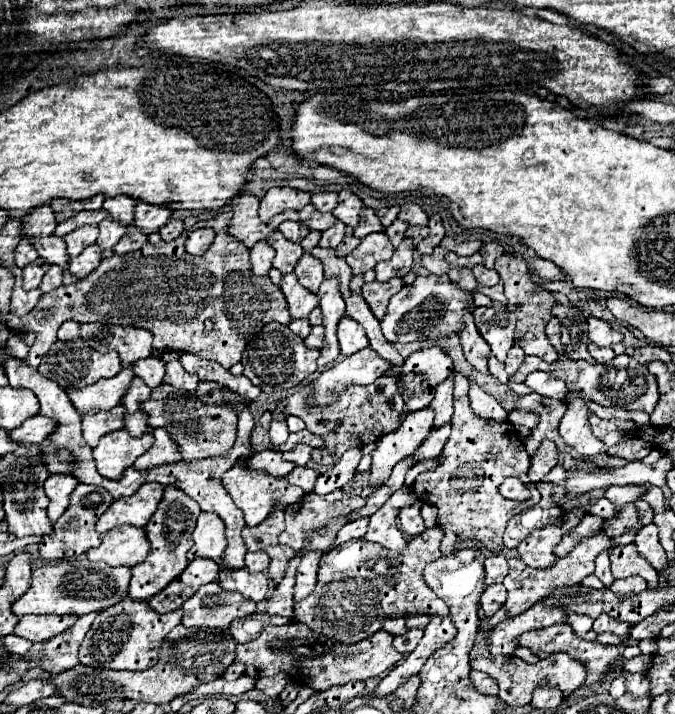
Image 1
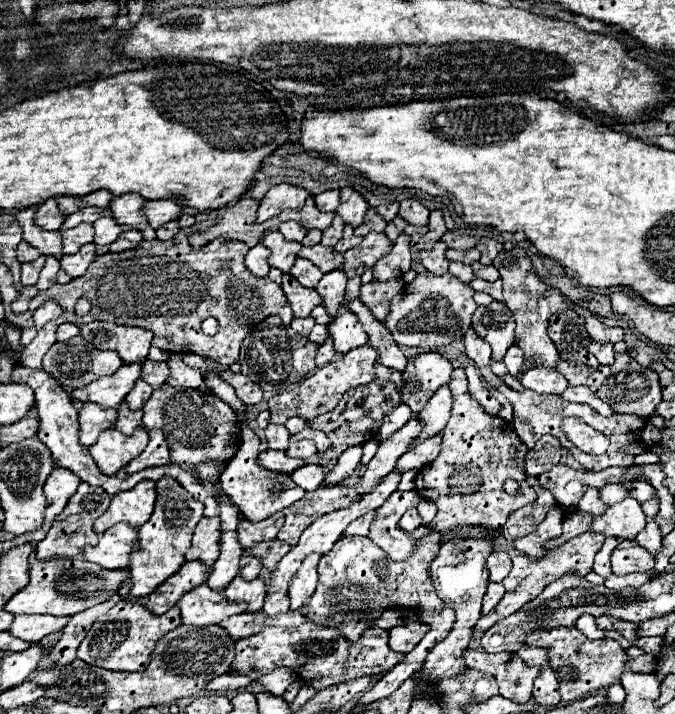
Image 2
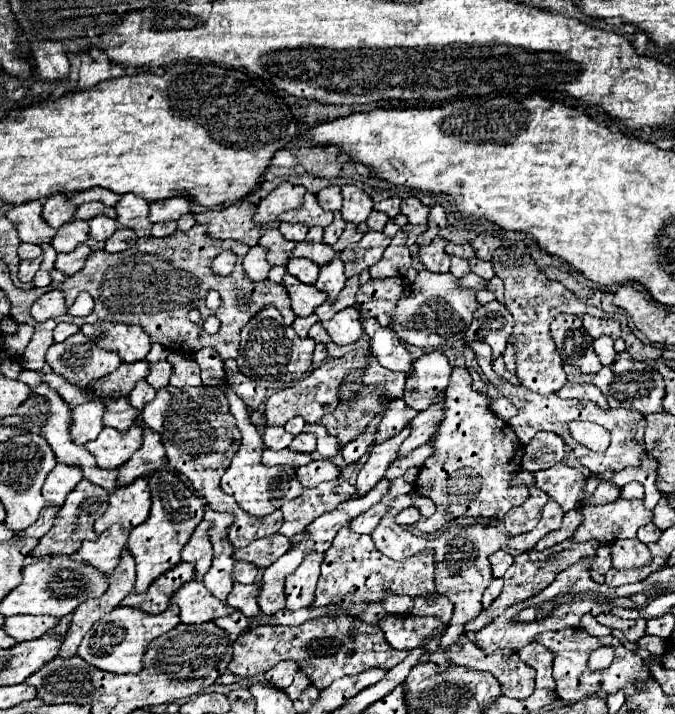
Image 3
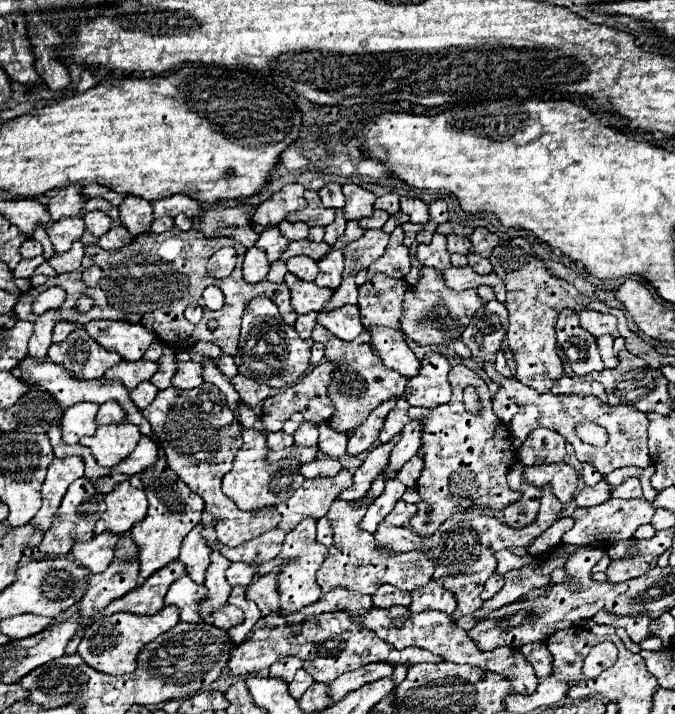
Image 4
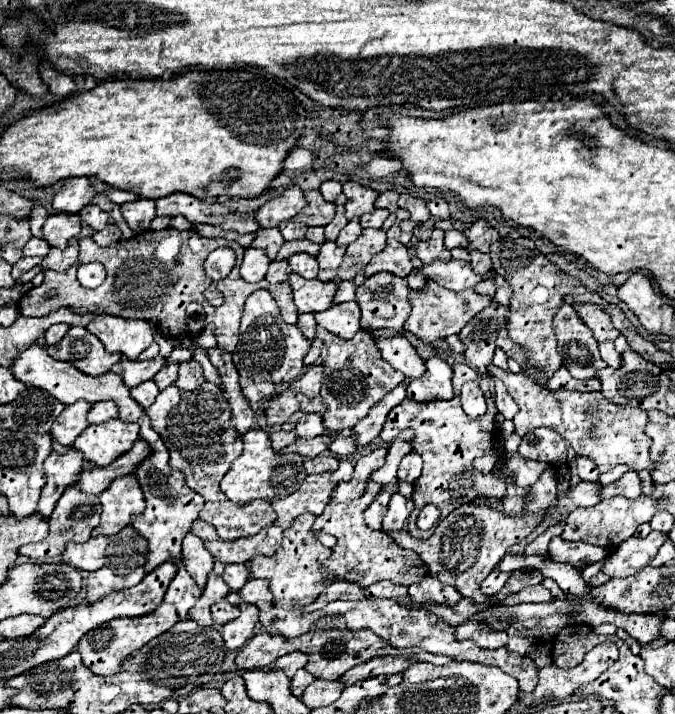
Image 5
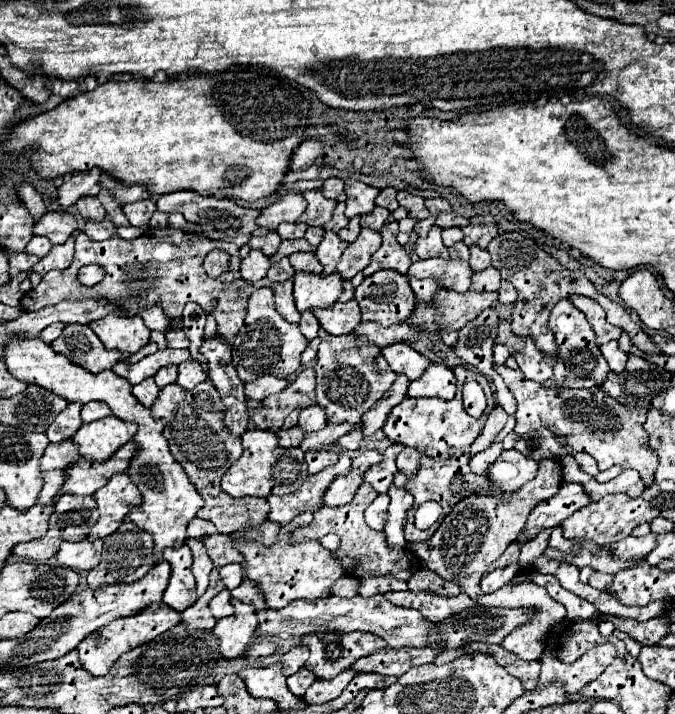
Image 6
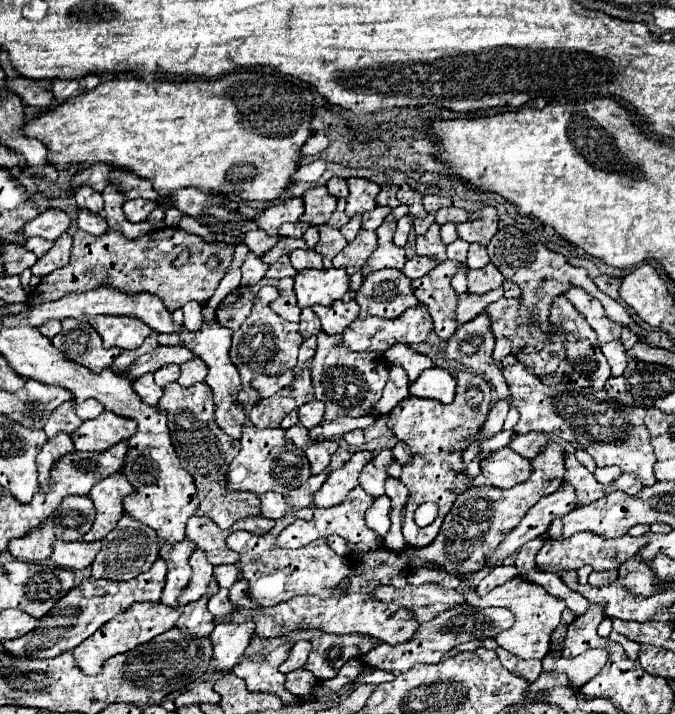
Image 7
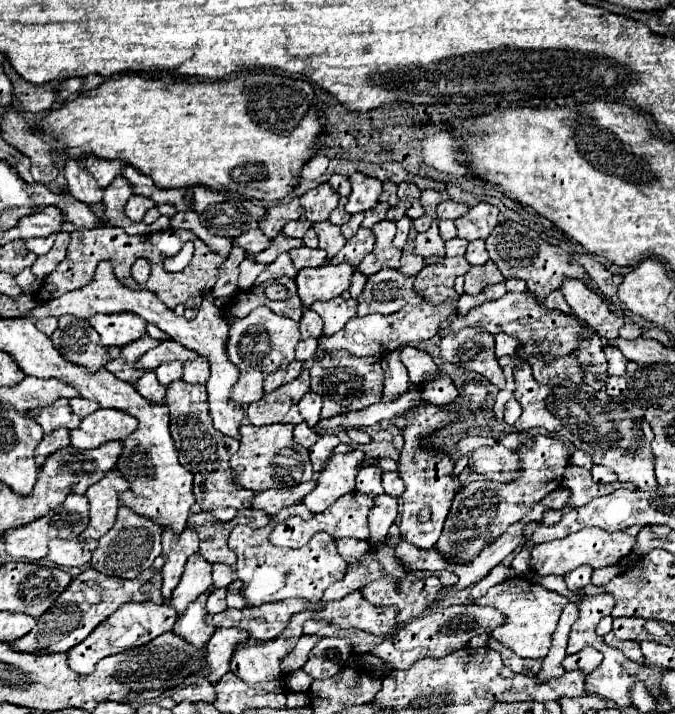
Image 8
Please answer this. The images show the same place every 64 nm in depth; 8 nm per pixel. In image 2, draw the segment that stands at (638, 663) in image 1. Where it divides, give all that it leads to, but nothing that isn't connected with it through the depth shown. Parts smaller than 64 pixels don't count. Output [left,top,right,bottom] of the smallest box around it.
[628,654,656,673]

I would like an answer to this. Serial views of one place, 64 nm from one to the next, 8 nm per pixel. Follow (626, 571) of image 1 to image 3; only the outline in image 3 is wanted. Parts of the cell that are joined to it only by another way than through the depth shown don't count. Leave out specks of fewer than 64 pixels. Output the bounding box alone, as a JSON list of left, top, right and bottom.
[610,538,650,568]

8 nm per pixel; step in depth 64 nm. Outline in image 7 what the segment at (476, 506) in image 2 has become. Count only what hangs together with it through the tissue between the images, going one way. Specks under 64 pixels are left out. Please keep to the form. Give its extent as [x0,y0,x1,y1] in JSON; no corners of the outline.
[388,372,490,546]

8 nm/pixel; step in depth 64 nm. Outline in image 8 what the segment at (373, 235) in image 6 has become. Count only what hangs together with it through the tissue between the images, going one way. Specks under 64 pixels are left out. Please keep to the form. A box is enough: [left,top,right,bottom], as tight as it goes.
[330,228,374,266]

